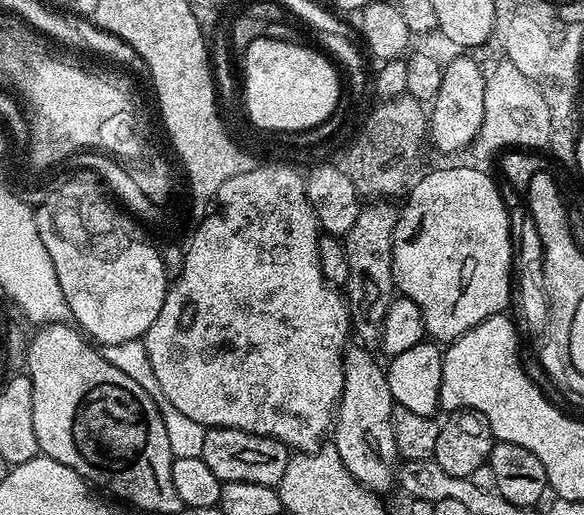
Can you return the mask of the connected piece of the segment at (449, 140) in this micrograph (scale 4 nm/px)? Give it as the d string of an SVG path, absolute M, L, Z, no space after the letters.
M468 54L445 63L442 83L429 111L429 139L444 152L467 149L481 128L484 116L484 94L487 75Z

